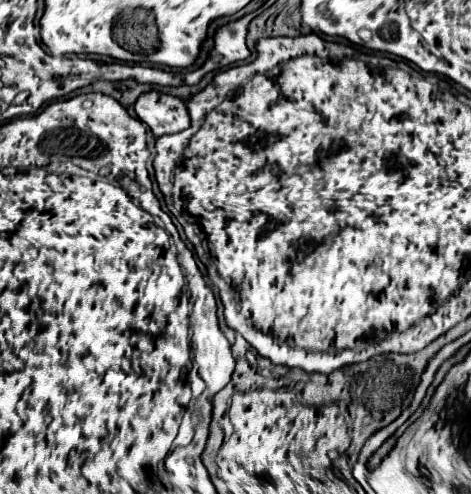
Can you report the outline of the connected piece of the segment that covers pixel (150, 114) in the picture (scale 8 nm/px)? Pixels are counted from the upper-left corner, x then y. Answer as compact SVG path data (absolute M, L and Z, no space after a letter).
M148 91L136 101L136 115L144 121L156 137L178 133L190 127L186 103L178 97Z

